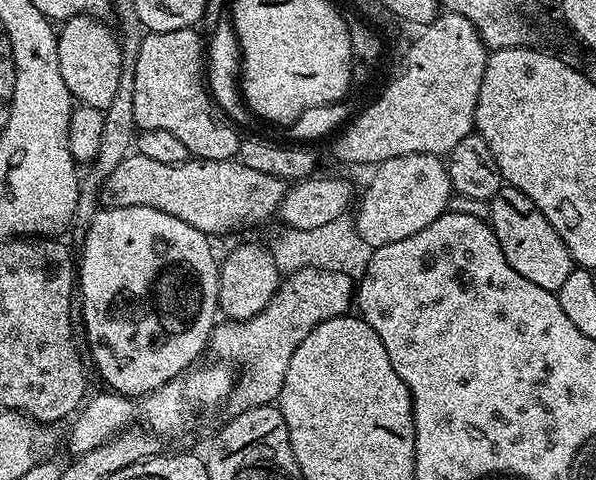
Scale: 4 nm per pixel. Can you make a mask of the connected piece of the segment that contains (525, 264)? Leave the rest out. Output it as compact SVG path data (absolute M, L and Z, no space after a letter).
M505 184L489 201L491 231L497 236L497 244L501 244L501 252L505 252L505 260L513 264L513 272L521 272L521 276L537 284L537 288L558 292L569 277L573 259L561 236L557 236L553 224L549 224L547 217L540 212L537 204L533 204L533 200L529 200L529 196L525 196L525 192L512 186Z

